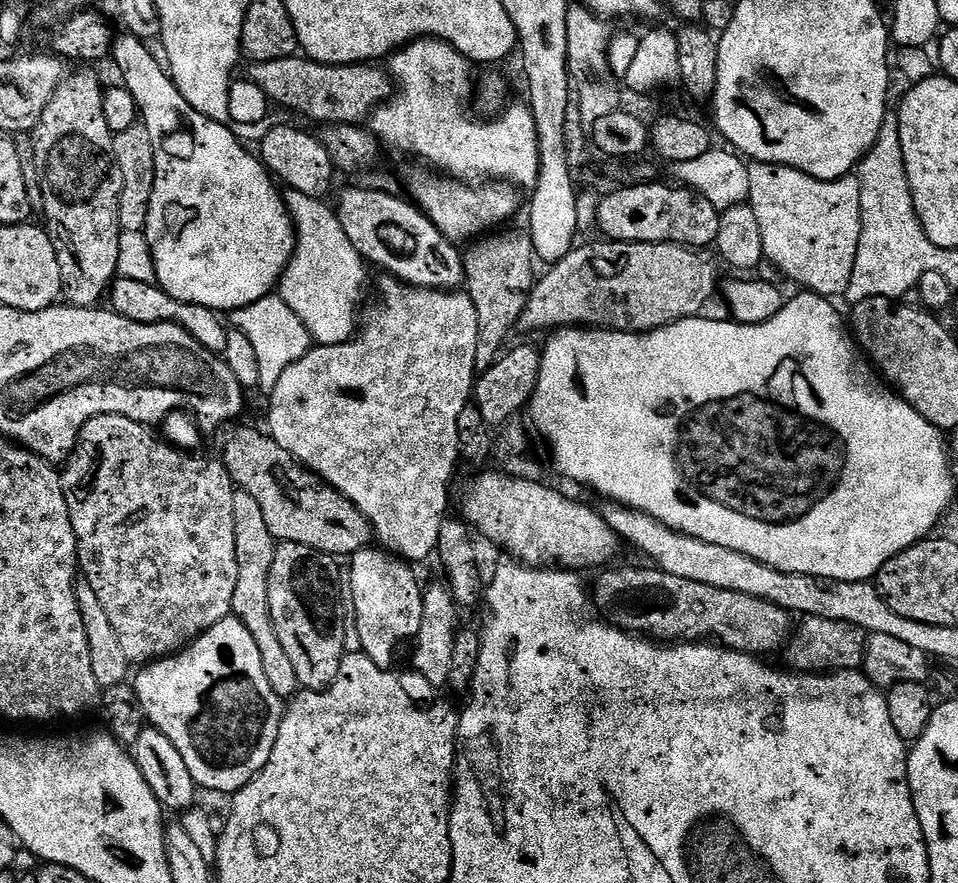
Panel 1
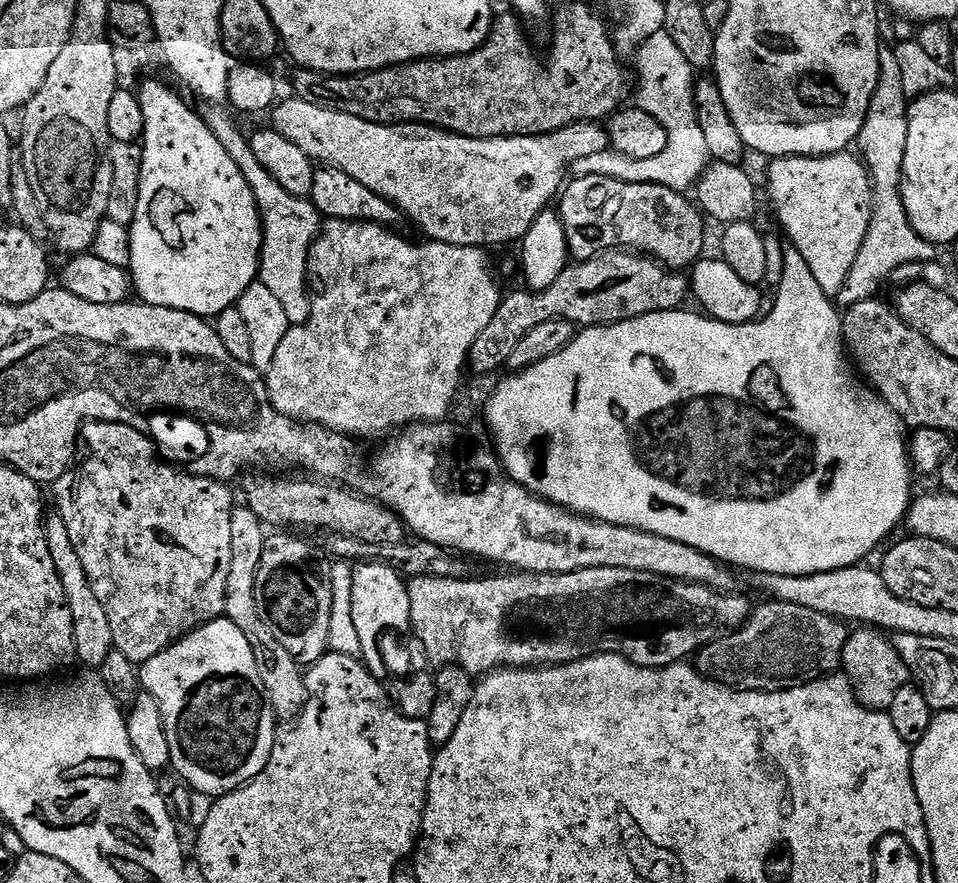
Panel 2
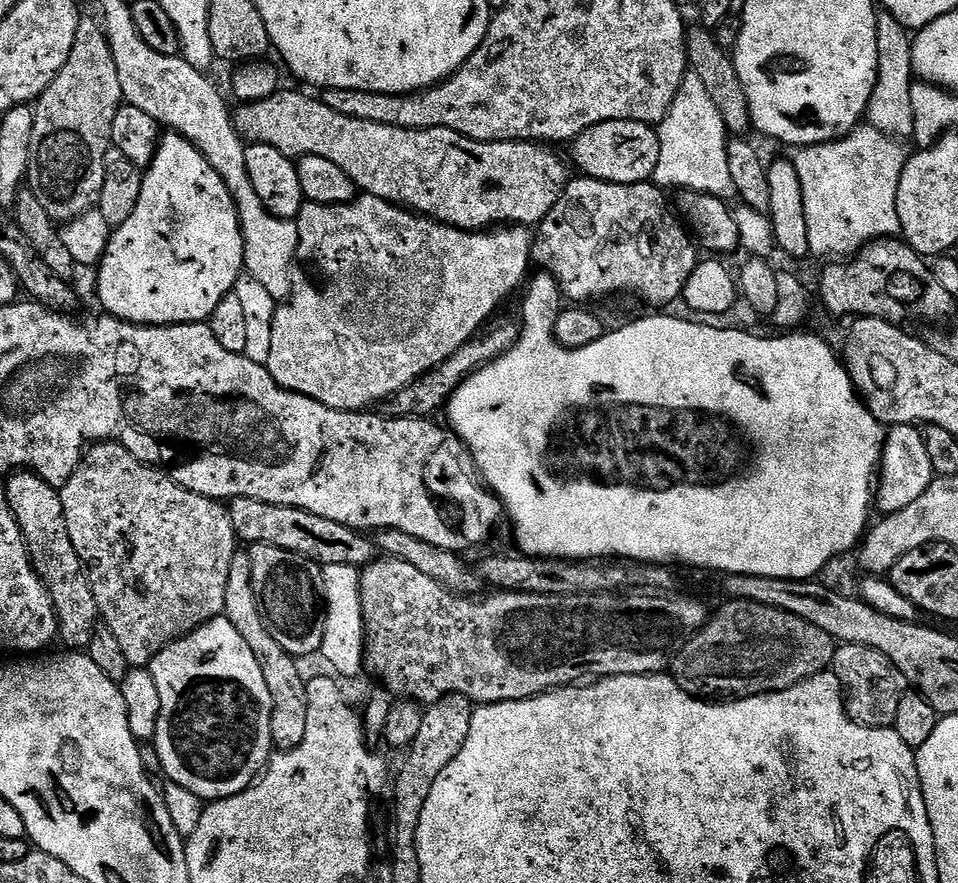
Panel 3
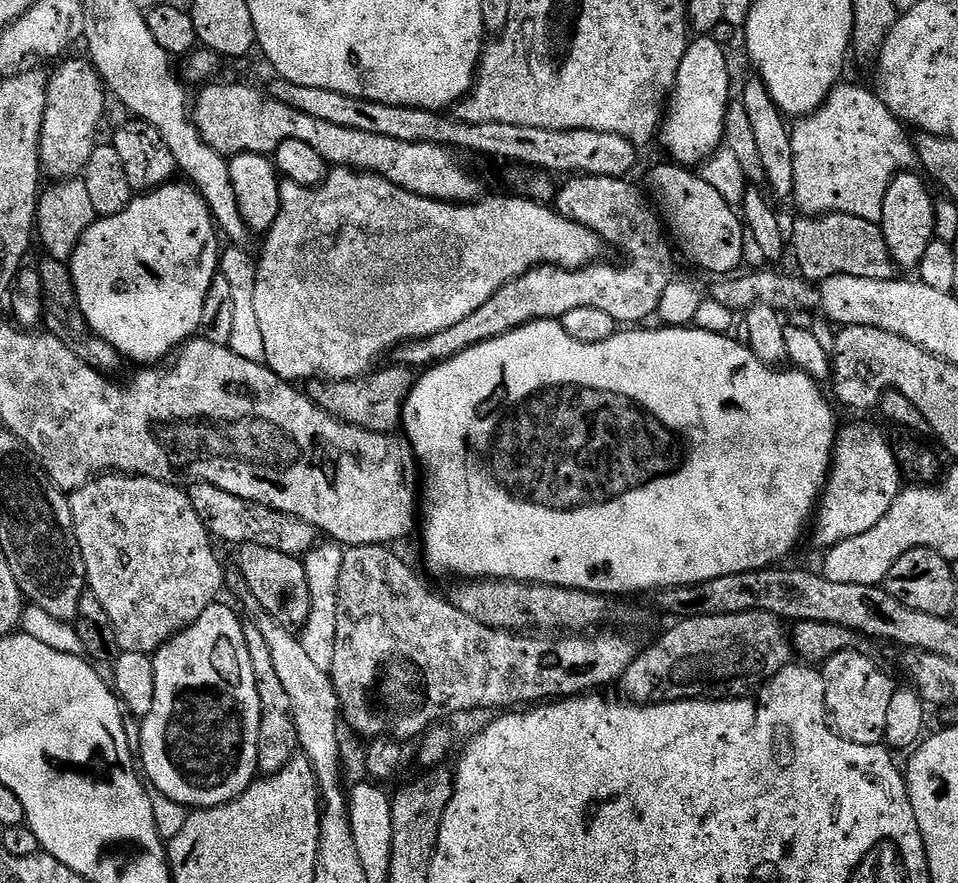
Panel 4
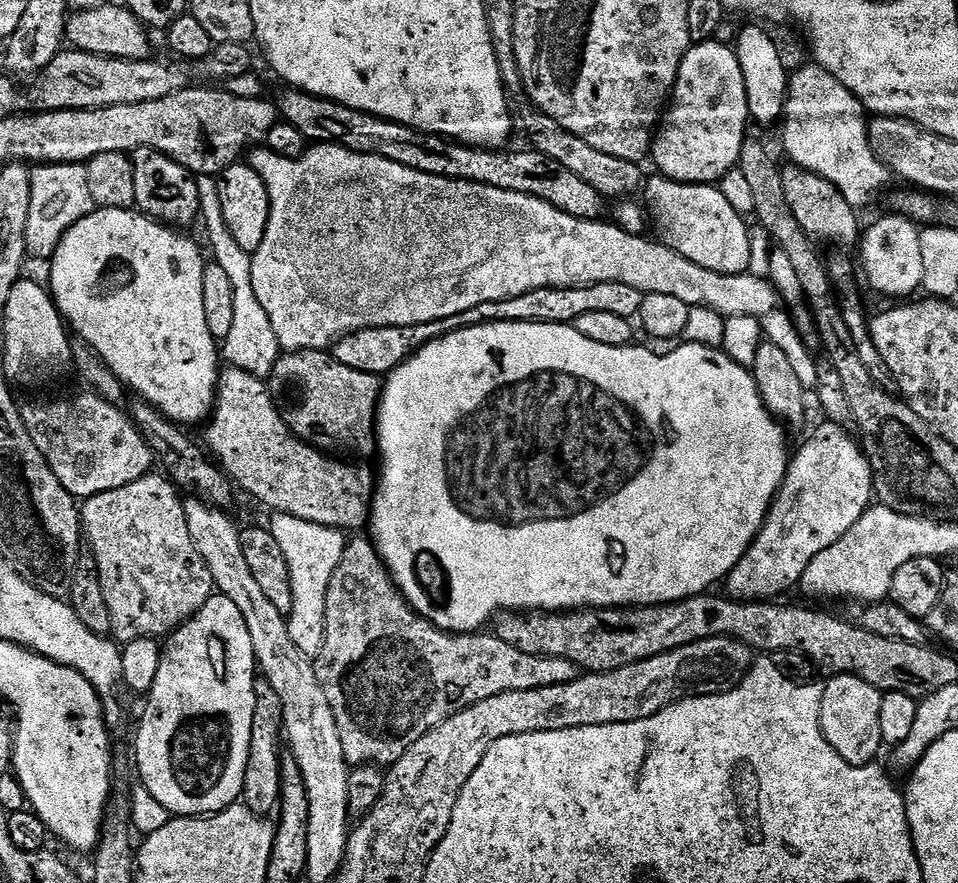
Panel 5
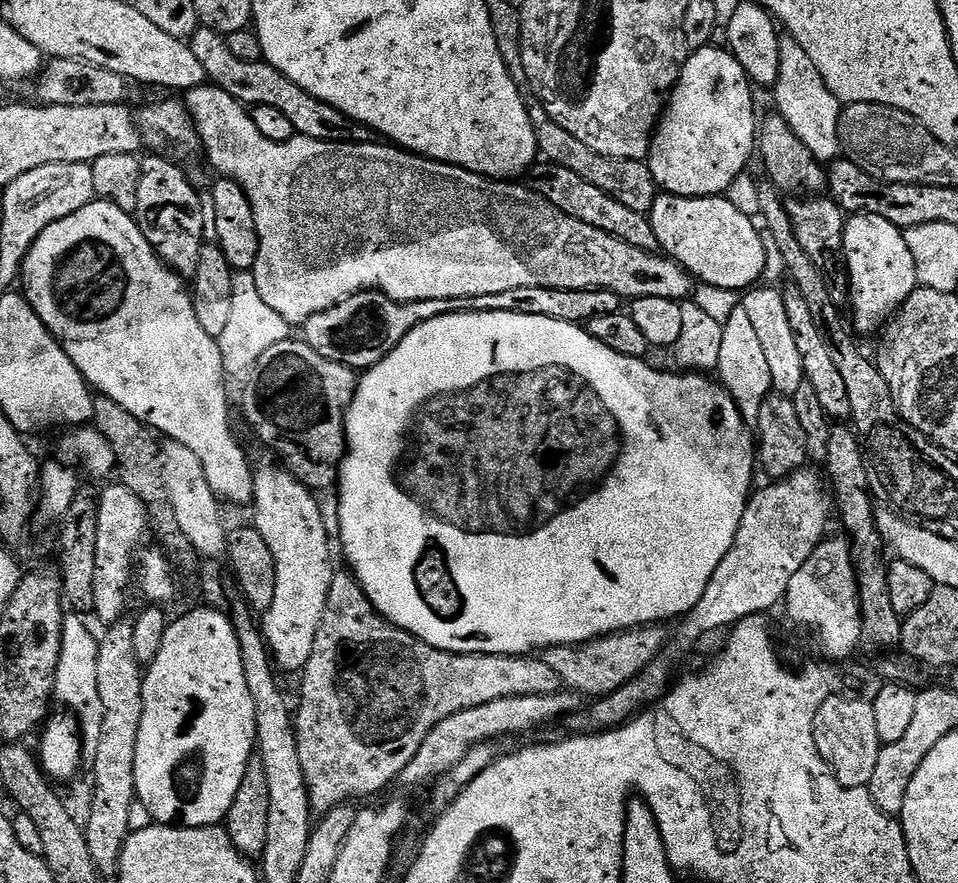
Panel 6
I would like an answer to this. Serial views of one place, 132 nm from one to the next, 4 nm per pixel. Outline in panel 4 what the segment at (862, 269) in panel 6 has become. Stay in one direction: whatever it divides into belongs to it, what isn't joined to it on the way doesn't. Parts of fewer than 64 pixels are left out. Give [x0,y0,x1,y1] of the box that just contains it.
[880,170,937,269]

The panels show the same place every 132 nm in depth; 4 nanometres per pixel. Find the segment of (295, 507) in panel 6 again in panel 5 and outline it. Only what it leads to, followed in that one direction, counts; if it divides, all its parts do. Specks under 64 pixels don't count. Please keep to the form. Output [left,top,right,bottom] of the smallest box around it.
[270,512,346,658]

